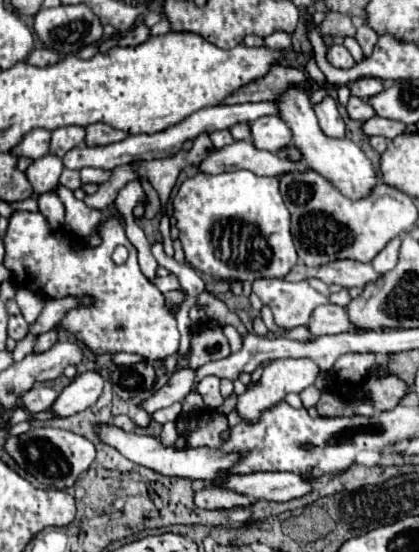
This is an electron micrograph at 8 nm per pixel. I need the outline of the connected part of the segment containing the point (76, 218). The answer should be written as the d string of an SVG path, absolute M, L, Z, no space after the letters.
M57 185L55 193L59 195L59 199L65 205L65 223L63 223L63 227L67 231L83 237L83 241L87 245L99 245L99 237L97 237L95 227L99 225L103 213L99 209L87 207L83 201L75 199L73 191L63 187L63 185Z

